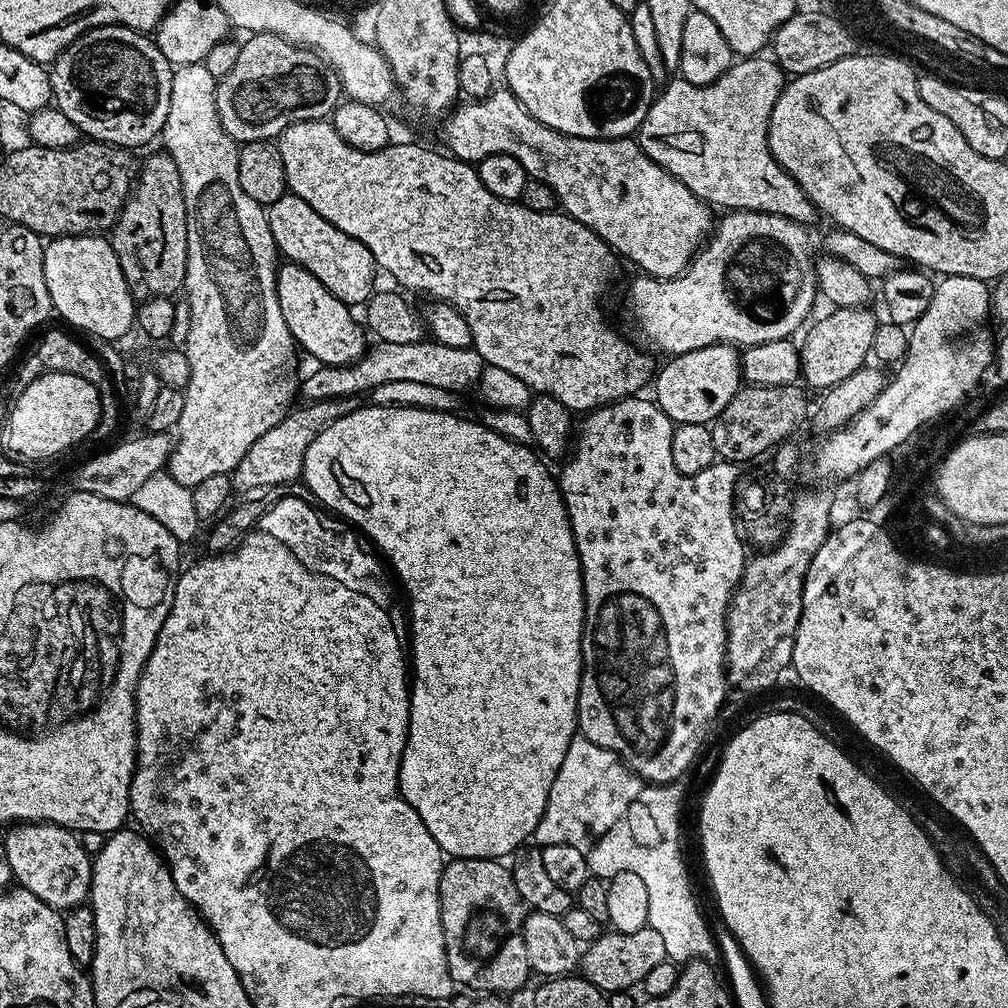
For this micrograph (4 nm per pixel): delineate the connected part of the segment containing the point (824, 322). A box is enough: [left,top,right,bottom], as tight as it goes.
[799,306,878,390]

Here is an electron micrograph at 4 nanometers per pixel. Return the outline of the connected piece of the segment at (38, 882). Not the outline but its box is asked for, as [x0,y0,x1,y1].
[2,822,93,910]

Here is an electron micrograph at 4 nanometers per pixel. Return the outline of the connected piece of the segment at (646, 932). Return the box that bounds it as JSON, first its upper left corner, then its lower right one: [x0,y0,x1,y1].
[580,925,667,994]

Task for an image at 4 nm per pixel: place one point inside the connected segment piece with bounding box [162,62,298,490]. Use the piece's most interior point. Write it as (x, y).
(240, 350)

